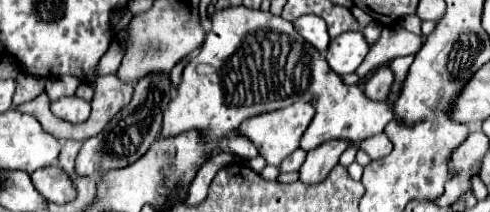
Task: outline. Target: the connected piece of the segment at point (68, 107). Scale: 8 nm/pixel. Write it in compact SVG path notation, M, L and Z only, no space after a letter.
M63 97L51 103L51 111L69 123L83 123L89 117L91 105L79 97Z

